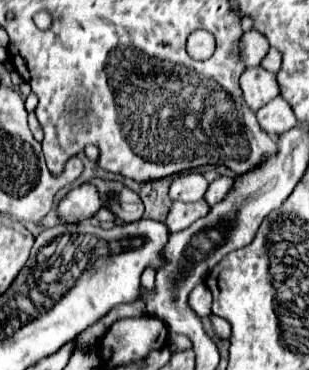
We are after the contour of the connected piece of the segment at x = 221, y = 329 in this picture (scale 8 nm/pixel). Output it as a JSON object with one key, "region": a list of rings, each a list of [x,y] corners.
{"region":[[[211,314],[209,318],[211,318],[211,326],[213,326],[215,334],[217,334],[221,340],[229,340],[229,338],[231,338],[231,324],[229,324],[227,320],[215,316],[215,314]]]}

